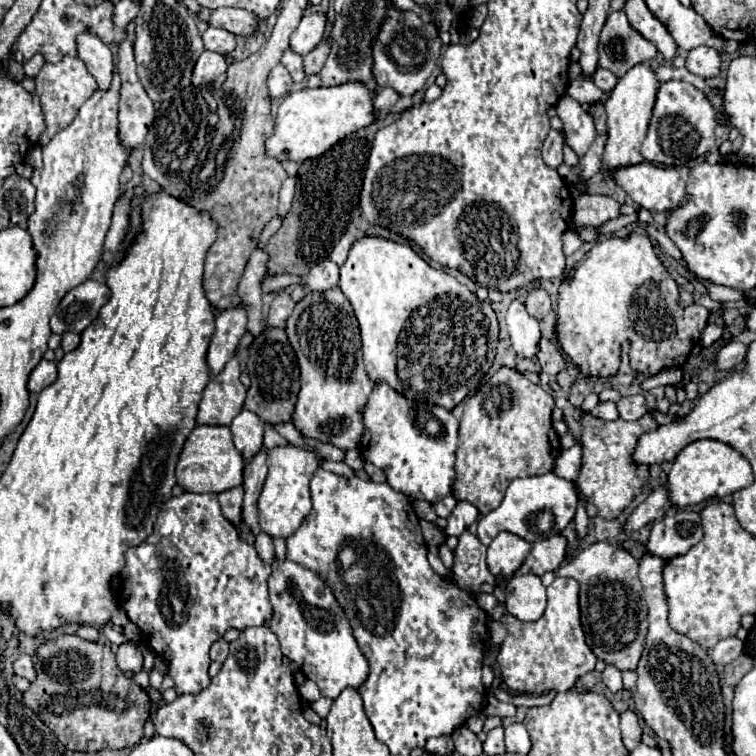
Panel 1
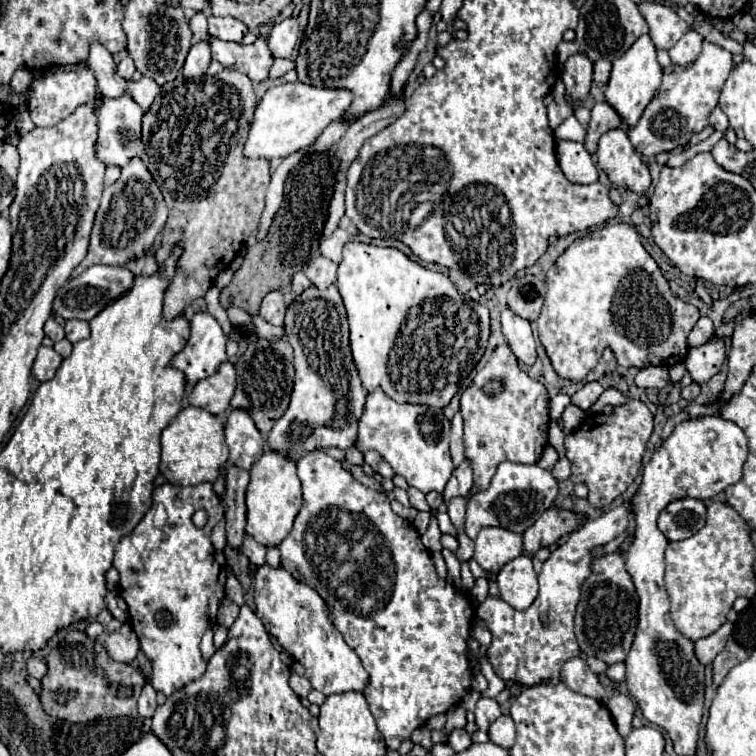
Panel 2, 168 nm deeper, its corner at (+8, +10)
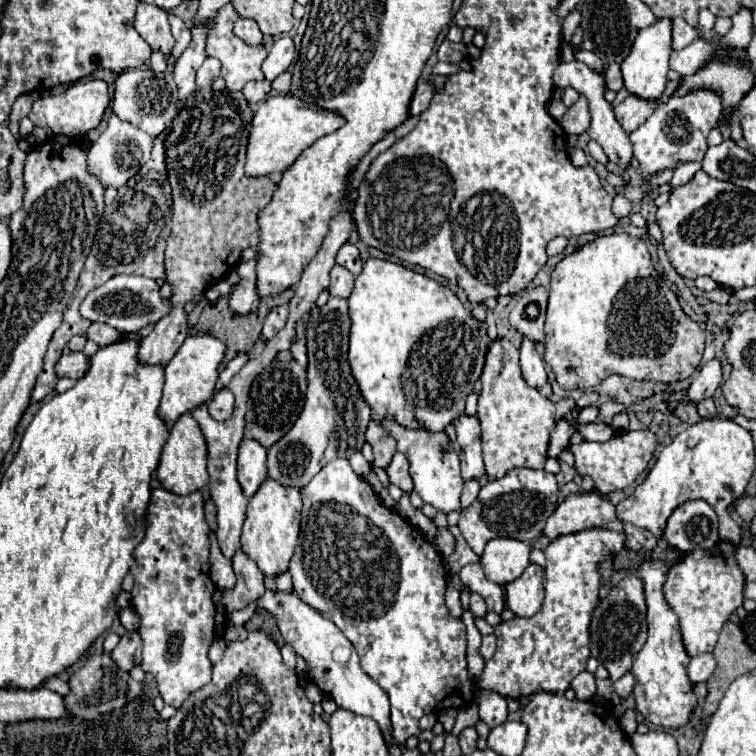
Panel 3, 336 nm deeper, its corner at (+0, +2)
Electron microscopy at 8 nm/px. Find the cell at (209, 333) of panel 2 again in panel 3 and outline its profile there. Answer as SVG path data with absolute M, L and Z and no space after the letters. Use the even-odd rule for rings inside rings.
M191 330L183 346L165 366L165 388L163 388L163 400L159 406L159 416L169 426L175 424L177 418L181 418L181 414L195 410L215 394L219 364L223 356L225 356L225 342L221 342L219 338L213 338L213 334L197 334L197 330Z

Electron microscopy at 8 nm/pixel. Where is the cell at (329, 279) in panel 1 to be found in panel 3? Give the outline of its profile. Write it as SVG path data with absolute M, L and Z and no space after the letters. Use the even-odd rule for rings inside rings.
M333 266L331 270L331 284L329 284L329 294L331 296L341 296L341 298L349 298L351 290L353 290L353 280L355 276L345 270L343 266Z

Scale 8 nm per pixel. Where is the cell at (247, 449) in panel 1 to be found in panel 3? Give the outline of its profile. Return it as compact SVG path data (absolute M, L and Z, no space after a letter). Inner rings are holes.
M243 438L237 458L237 478L245 496L253 496L267 478L267 450L253 438Z

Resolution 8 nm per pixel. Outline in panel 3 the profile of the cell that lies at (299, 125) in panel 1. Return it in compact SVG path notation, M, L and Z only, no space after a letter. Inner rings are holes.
M279 94L267 98L253 116L253 126L247 144L247 176L267 176L273 172L285 172L313 142L321 136L339 130L345 124L341 114L331 110L321 110L319 106L309 106L293 94Z

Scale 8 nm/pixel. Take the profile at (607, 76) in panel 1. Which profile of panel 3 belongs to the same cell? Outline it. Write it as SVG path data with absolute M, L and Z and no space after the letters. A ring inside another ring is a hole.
M609 64L607 66L607 70L605 70L605 82L607 82L607 88L611 88L615 92L623 88L623 78L621 78L619 64Z

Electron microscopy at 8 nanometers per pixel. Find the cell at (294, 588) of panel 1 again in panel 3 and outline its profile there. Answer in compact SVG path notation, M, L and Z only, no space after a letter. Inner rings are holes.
M265 590L265 594L256 602L248 604L242 610L229 613L229 625L244 625L258 608L267 610L275 618L283 640L285 632L295 632L295 640L291 642L291 646L295 654L299 654L307 662L311 682L315 682L325 696L333 698L339 708L351 710L353 714L371 716L381 726L385 740L391 744L393 740L391 740L391 722L389 722L389 698L385 690L381 690L381 686L377 686L377 682L373 682L363 672L359 656L353 644L345 638L345 634L331 620L323 618L309 604L297 598L295 592L281 592L281 590Z

